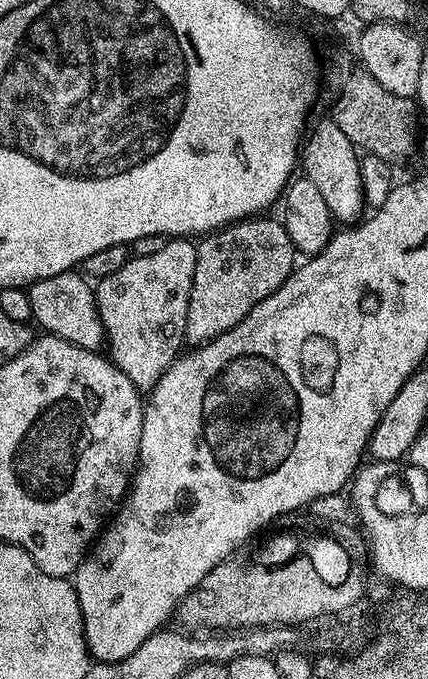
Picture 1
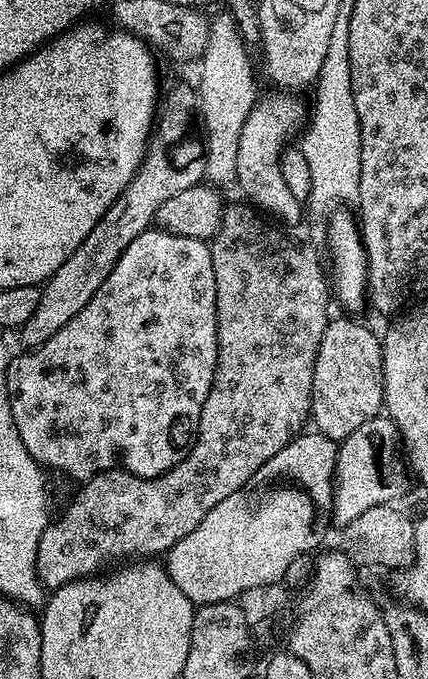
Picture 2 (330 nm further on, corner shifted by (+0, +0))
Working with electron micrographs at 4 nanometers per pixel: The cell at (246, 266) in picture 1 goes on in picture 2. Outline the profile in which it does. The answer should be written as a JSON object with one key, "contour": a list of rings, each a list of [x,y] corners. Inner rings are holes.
{"contour":[[[244,202],[239,203],[230,205],[228,209],[225,207],[219,213],[220,225],[217,226],[216,233],[212,235],[210,241],[212,261],[214,262],[214,282],[216,283],[218,362],[216,363],[214,382],[210,386],[210,394],[202,406],[202,418],[198,422],[196,441],[194,441],[192,448],[186,454],[186,458],[182,462],[178,462],[178,466],[166,470],[166,474],[156,476],[152,480],[143,480],[140,476],[130,474],[125,468],[118,467],[108,468],[105,472],[94,474],[90,479],[83,481],[82,486],[77,487],[80,489],[77,490],[76,497],[65,506],[64,513],[57,520],[55,517],[48,523],[42,538],[38,542],[36,579],[40,581],[45,589],[55,590],[75,580],[84,580],[88,576],[103,573],[113,567],[111,564],[115,560],[132,562],[137,558],[159,557],[156,556],[159,552],[160,555],[167,554],[179,540],[186,538],[186,534],[190,534],[190,530],[194,530],[194,526],[198,526],[198,522],[202,522],[202,518],[206,518],[206,514],[210,510],[214,510],[214,506],[218,506],[218,502],[230,498],[230,494],[234,494],[238,489],[244,488],[246,482],[250,482],[252,475],[262,466],[266,466],[266,462],[270,462],[270,458],[274,458],[274,454],[278,454],[278,450],[282,450],[282,446],[286,446],[305,427],[305,425],[303,426],[304,419],[306,422],[311,413],[311,388],[314,382],[315,358],[318,355],[318,346],[320,341],[322,341],[323,331],[326,330],[330,319],[330,313],[328,313],[330,280],[326,275],[325,265],[324,268],[320,265],[320,260],[316,257],[314,249],[307,248],[306,245],[299,244],[296,240],[291,240],[284,232],[279,232],[279,230],[284,230],[277,227],[275,223],[265,219],[255,207],[249,206]]]}

